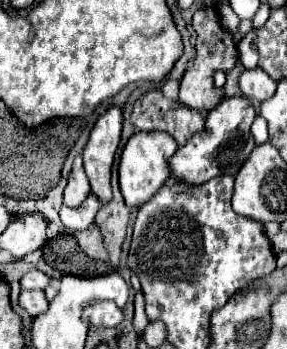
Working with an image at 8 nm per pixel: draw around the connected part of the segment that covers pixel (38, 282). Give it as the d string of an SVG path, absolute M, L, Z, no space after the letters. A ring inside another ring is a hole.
M29 271L21 277L21 289L45 289L51 283L51 277L43 271Z

